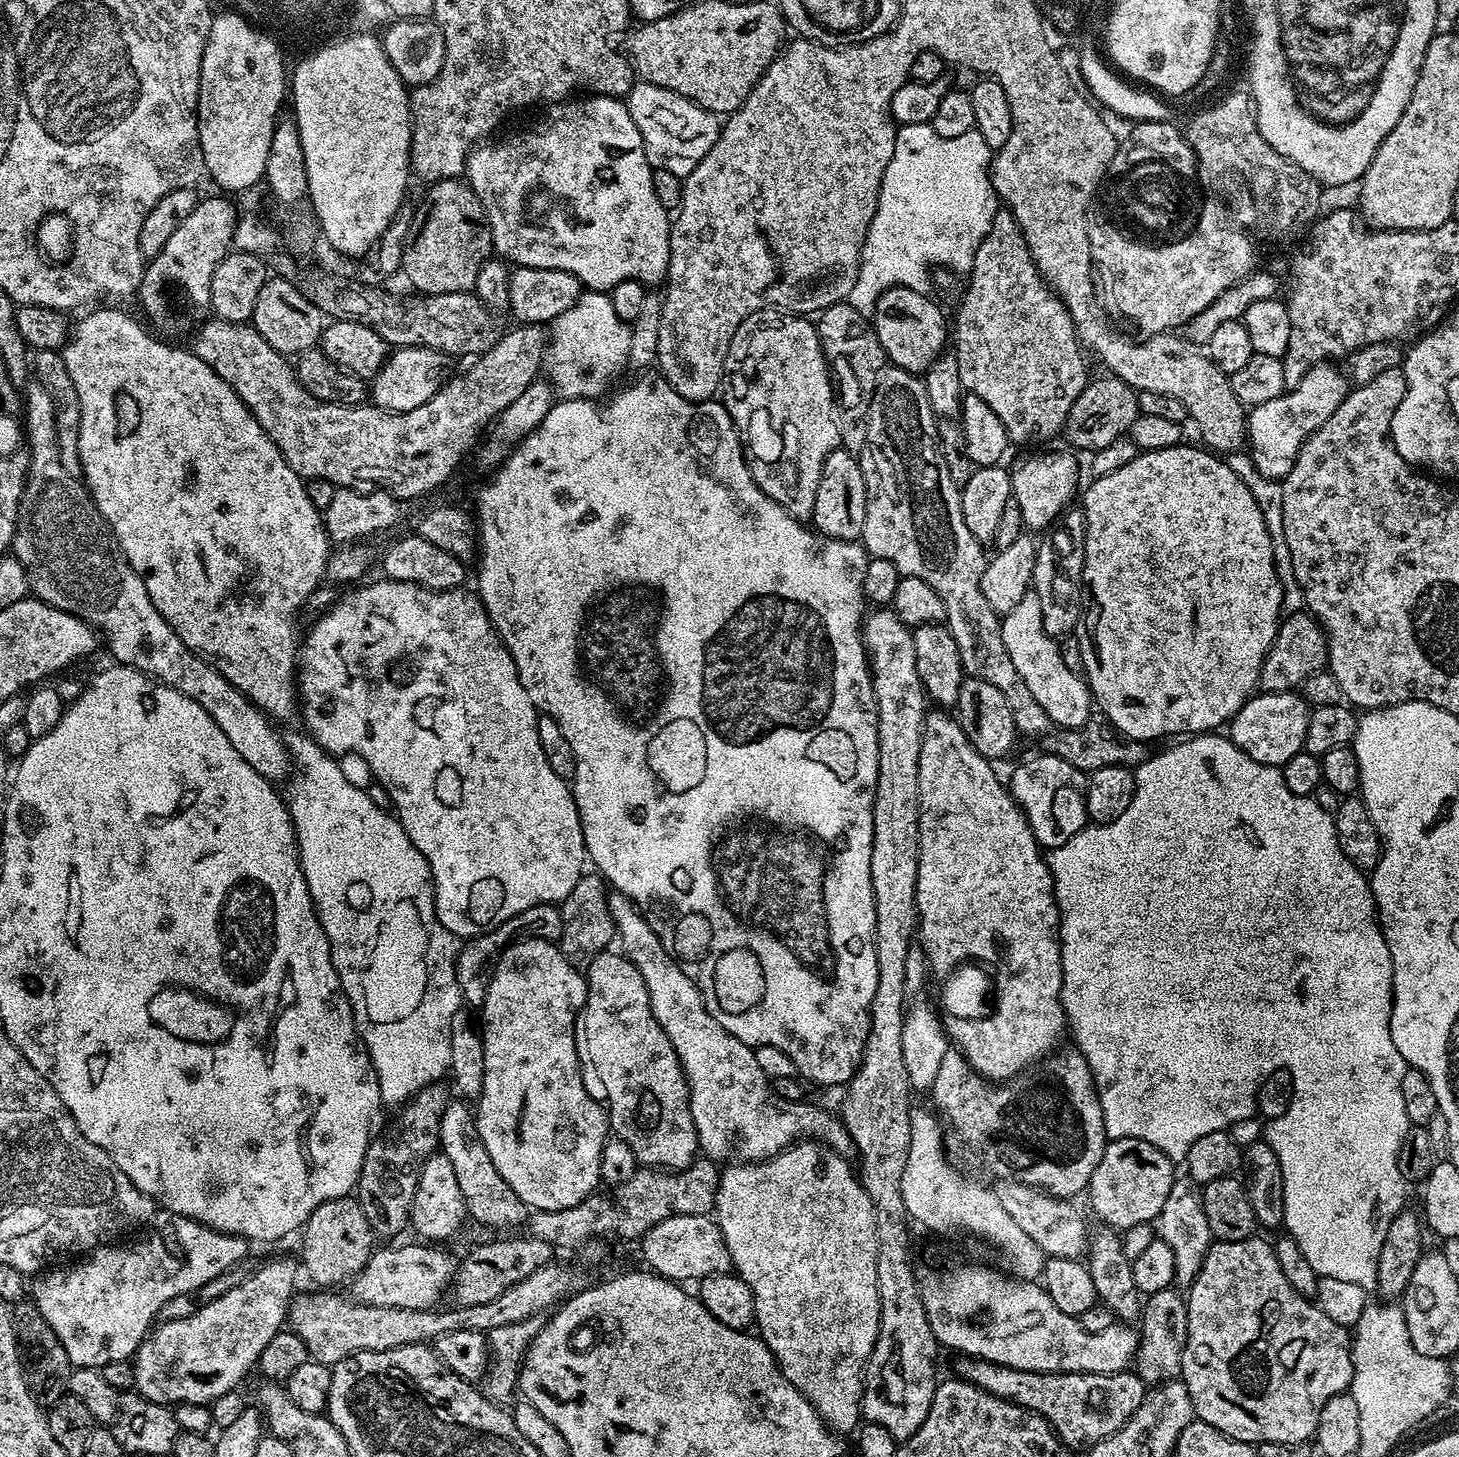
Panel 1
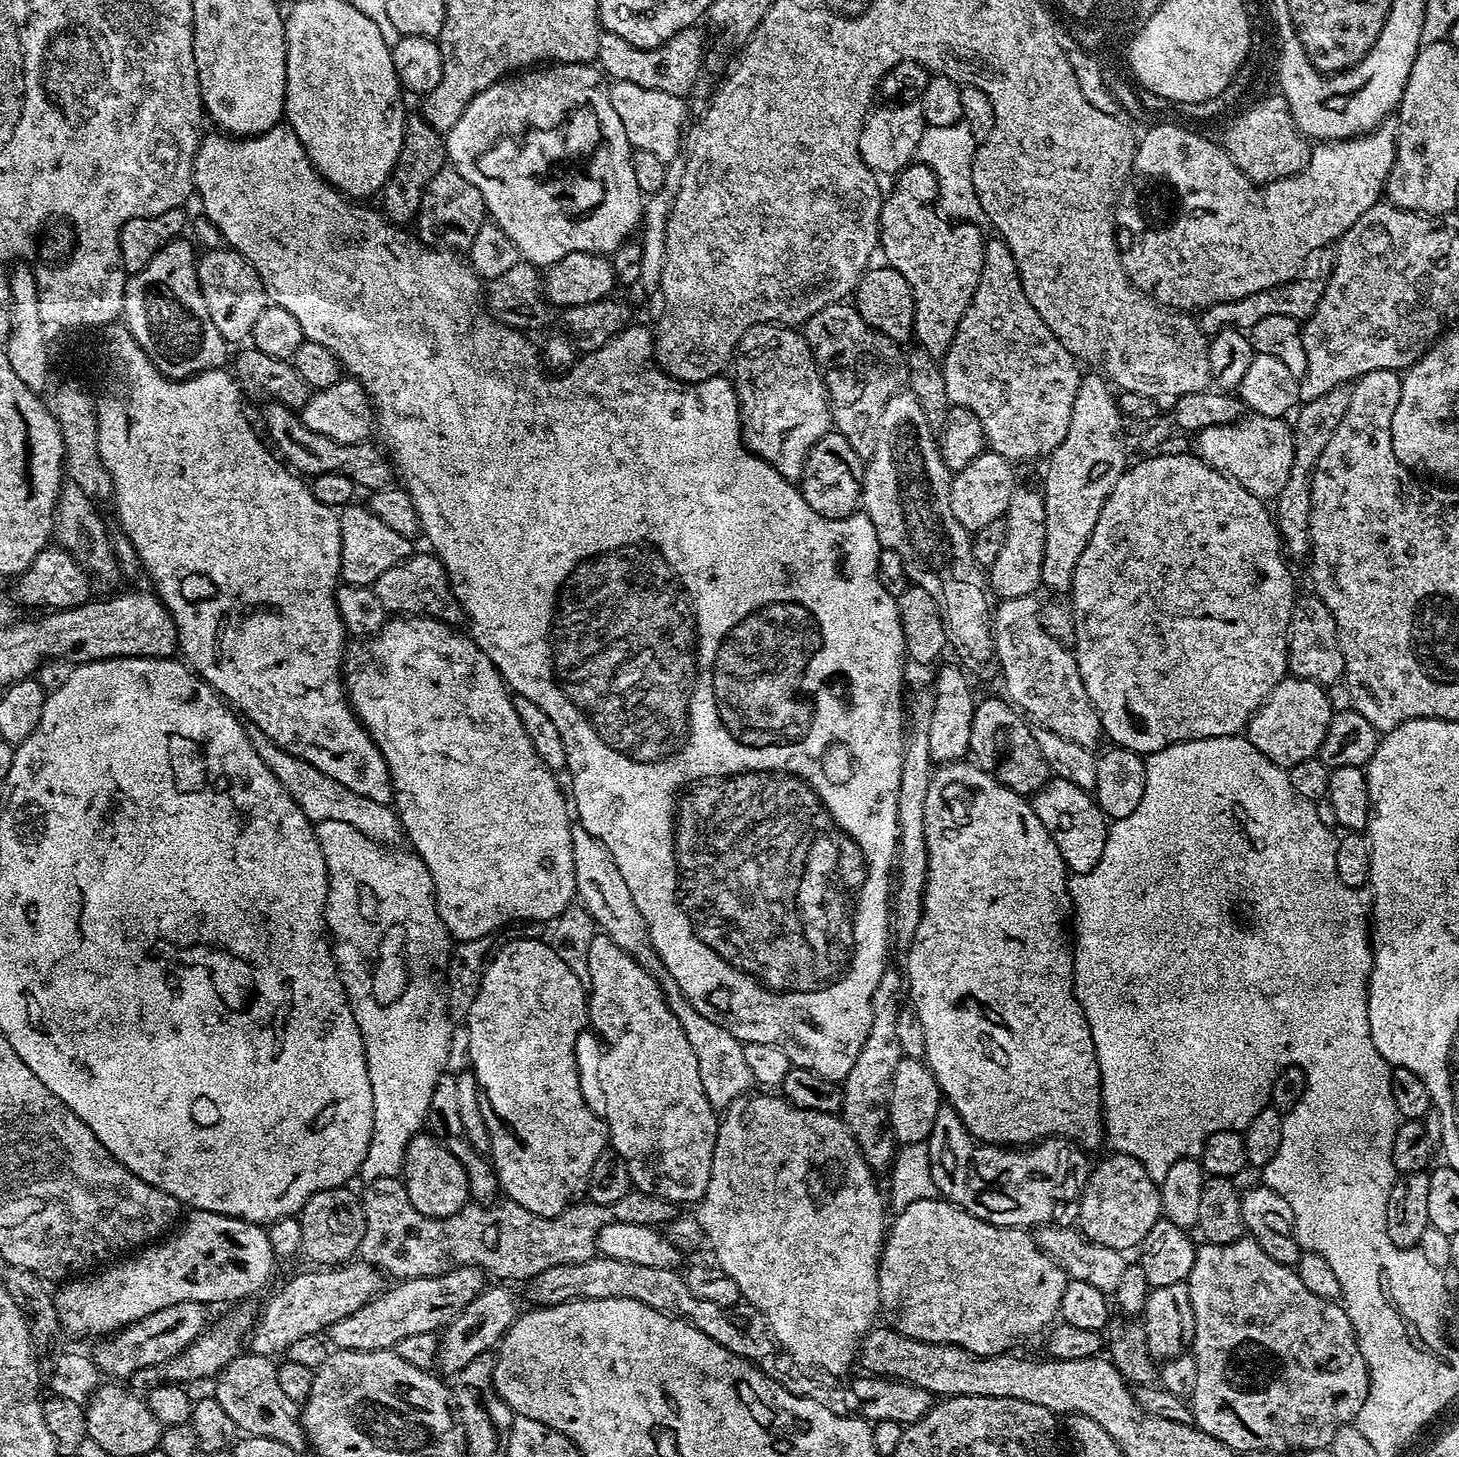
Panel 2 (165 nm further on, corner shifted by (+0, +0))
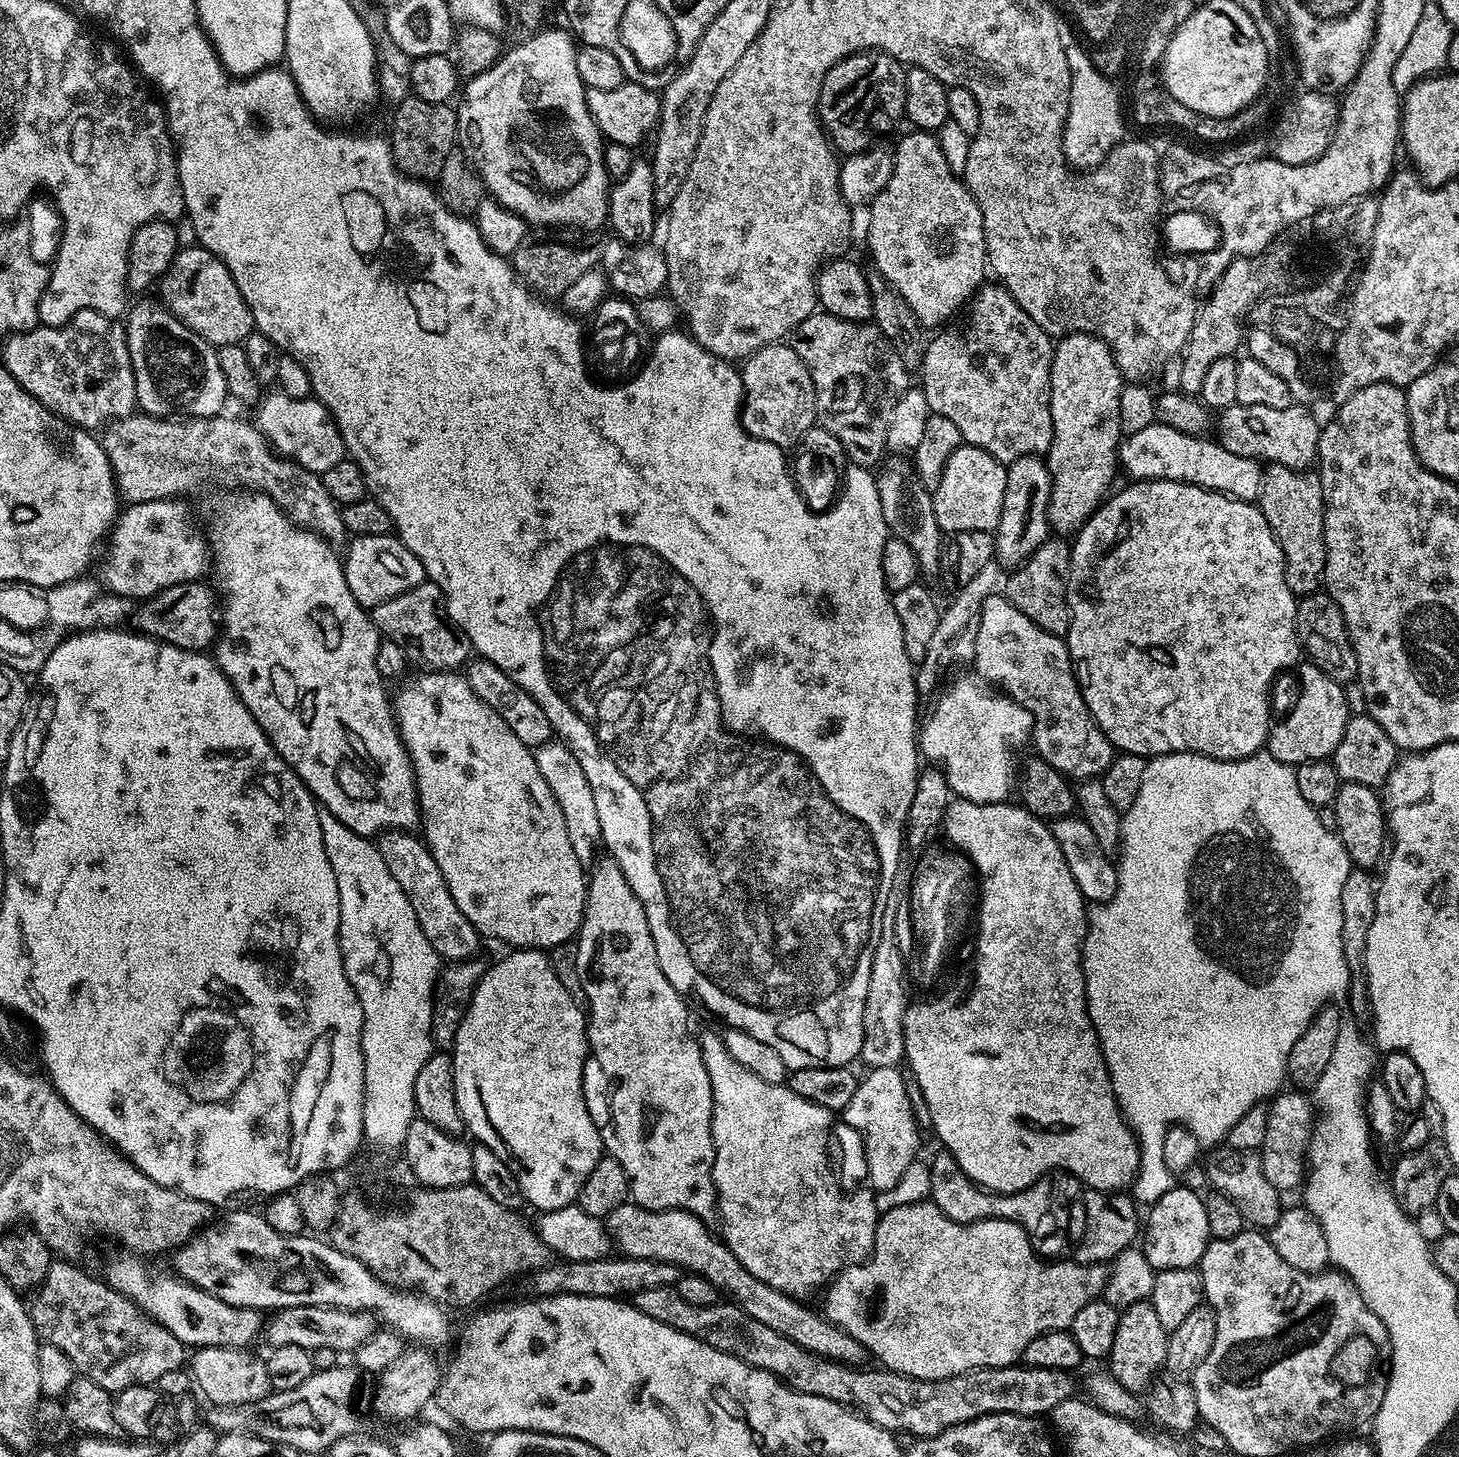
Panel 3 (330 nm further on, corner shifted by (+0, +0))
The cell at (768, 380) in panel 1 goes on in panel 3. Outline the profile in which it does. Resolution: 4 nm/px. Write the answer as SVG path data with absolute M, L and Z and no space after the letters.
M791 343L768 344L753 352L743 361L740 381L744 384L742 423L751 436L774 442L774 446L779 448L792 450L807 436L808 429L817 423L812 374L802 358L798 358Z

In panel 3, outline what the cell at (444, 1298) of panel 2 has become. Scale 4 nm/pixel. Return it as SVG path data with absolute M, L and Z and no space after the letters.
M290 1306L273 1311L267 1317L262 1329L262 1340L268 1343L269 1349L278 1346L302 1346L309 1352L331 1349L339 1354L345 1354L345 1352L352 1354L376 1331L378 1331L378 1320L370 1312L351 1312L326 1306Z

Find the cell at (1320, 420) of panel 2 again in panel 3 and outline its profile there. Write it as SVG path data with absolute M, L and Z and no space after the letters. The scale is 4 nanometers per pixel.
M1268 464L1263 469L1263 474L1258 507L1272 527L1274 538L1284 555L1286 586L1290 586L1290 590L1298 598L1321 591L1326 570L1326 542L1324 495L1319 479L1307 471L1281 464Z

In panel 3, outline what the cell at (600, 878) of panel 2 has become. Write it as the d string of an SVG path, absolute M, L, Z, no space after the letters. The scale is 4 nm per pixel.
M549 742L535 749L538 770L542 778L546 778L546 786L550 786L550 794L554 794L554 802L558 802L558 810L562 810L562 818L566 818L566 834L570 834L570 846L574 846L574 854L582 862L597 859L596 847L601 847L600 823L598 810L594 806L594 790L590 790L590 782L586 782L586 773L578 758L563 742Z

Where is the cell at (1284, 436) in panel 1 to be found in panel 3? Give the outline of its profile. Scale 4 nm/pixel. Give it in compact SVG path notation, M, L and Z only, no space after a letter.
M1153 422L1146 426L1146 430L1138 430L1131 433L1121 443L1118 449L1118 464L1132 475L1133 481L1138 480L1177 480L1193 484L1199 488L1208 488L1212 492L1222 492L1225 496L1233 496L1235 500L1246 500L1249 502L1259 501L1260 483L1264 477L1262 464L1259 460L1242 458L1242 454L1230 454L1215 439L1204 436L1191 436L1182 430L1174 430L1170 426L1159 422Z

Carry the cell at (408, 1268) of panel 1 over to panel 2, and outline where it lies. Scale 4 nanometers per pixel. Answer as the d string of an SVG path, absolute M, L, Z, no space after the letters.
M349 1262L327 1270L312 1271L316 1272L298 1273L265 1302L260 1317L255 1317L250 1329L251 1355L279 1357L294 1342L306 1338L307 1335L319 1336L334 1322L338 1322L338 1318L346 1318L354 1314L354 1310L362 1310L366 1302L370 1302L372 1297L386 1287L382 1273L363 1262Z

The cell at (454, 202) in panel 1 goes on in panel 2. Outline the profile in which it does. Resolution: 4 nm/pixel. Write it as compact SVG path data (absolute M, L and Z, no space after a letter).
M445 166L441 172L434 174L434 179L430 181L426 194L422 194L422 206L420 213L416 215L414 228L417 228L415 231L418 233L419 239L423 240L429 248L467 250L474 242L474 234L478 234L478 230L485 223L486 209L482 194L474 186L470 186L470 182L466 182L466 178L462 178L462 174L458 174L455 168Z

